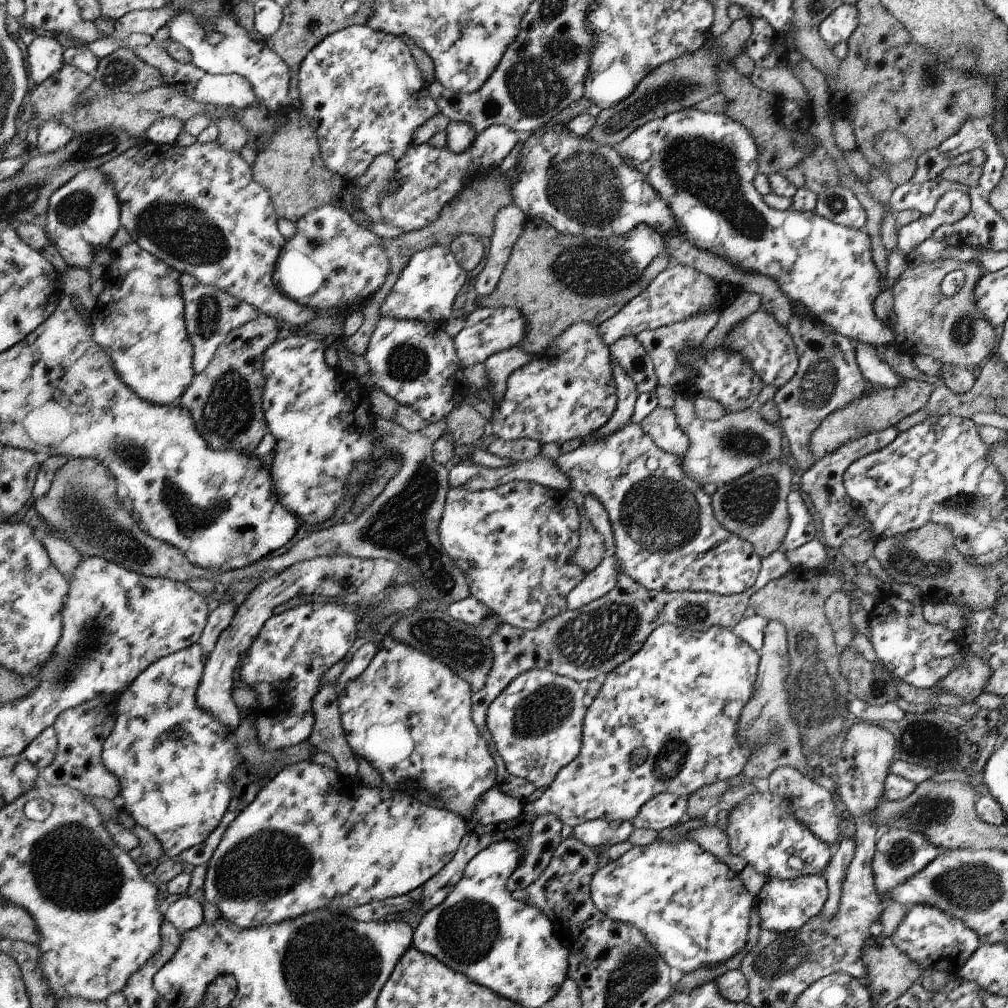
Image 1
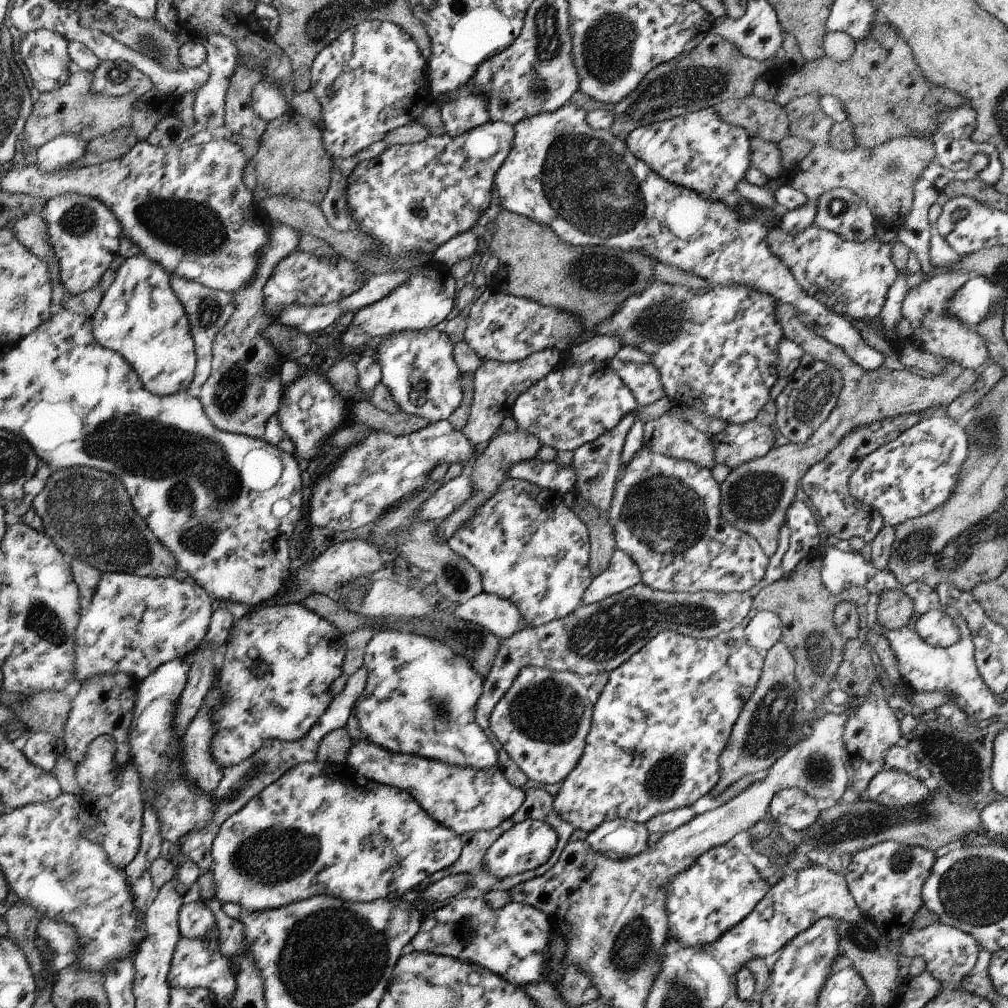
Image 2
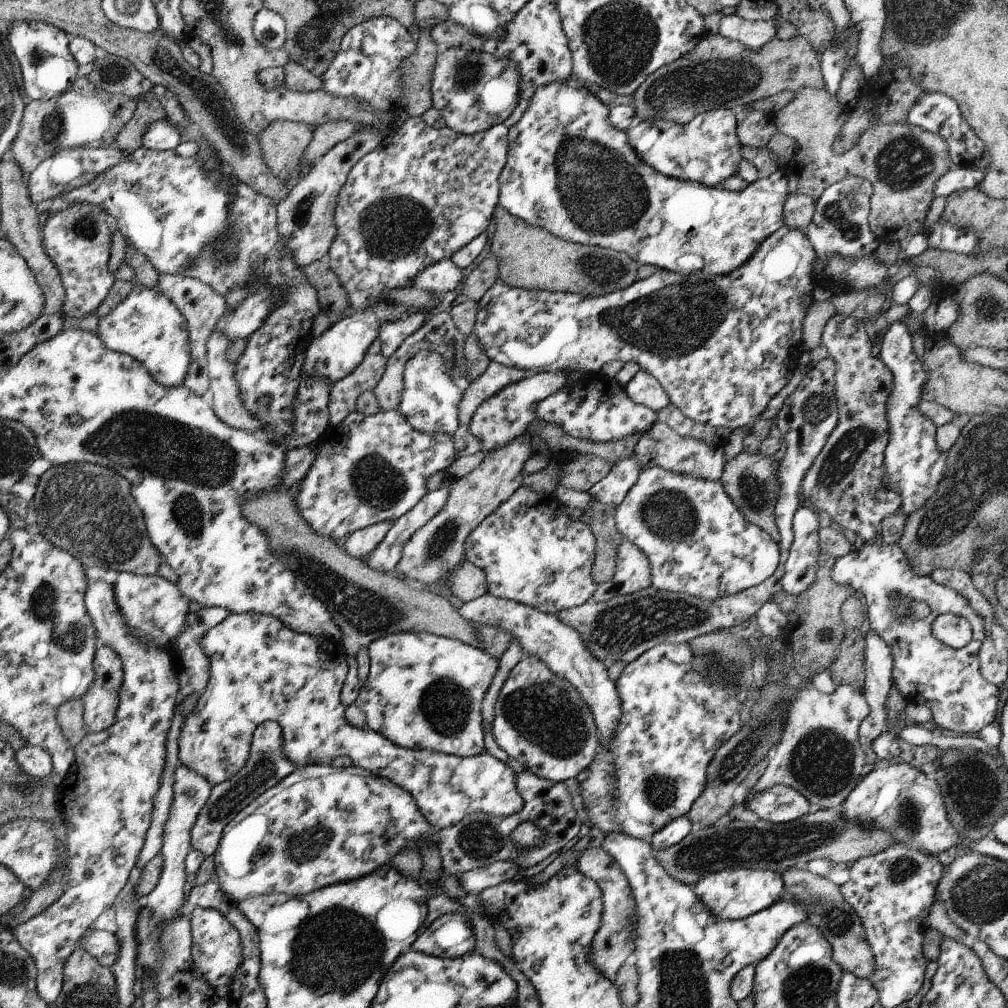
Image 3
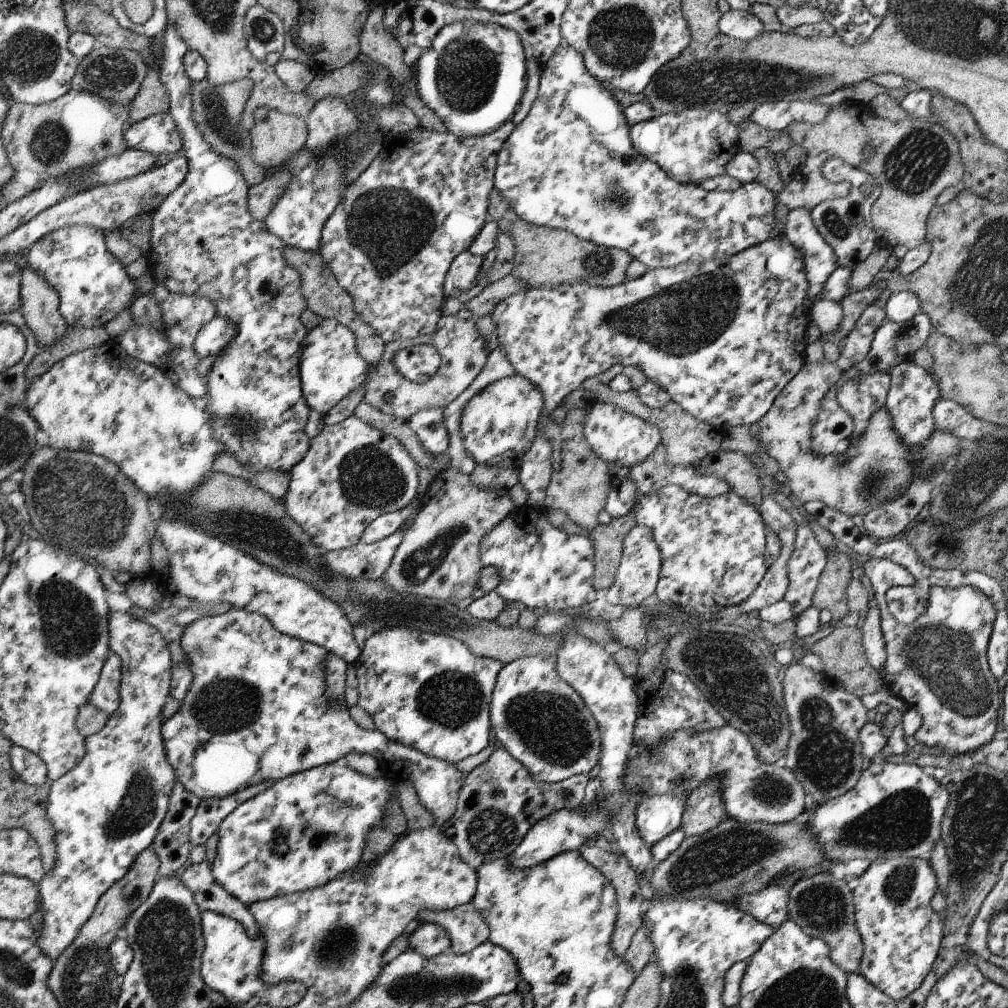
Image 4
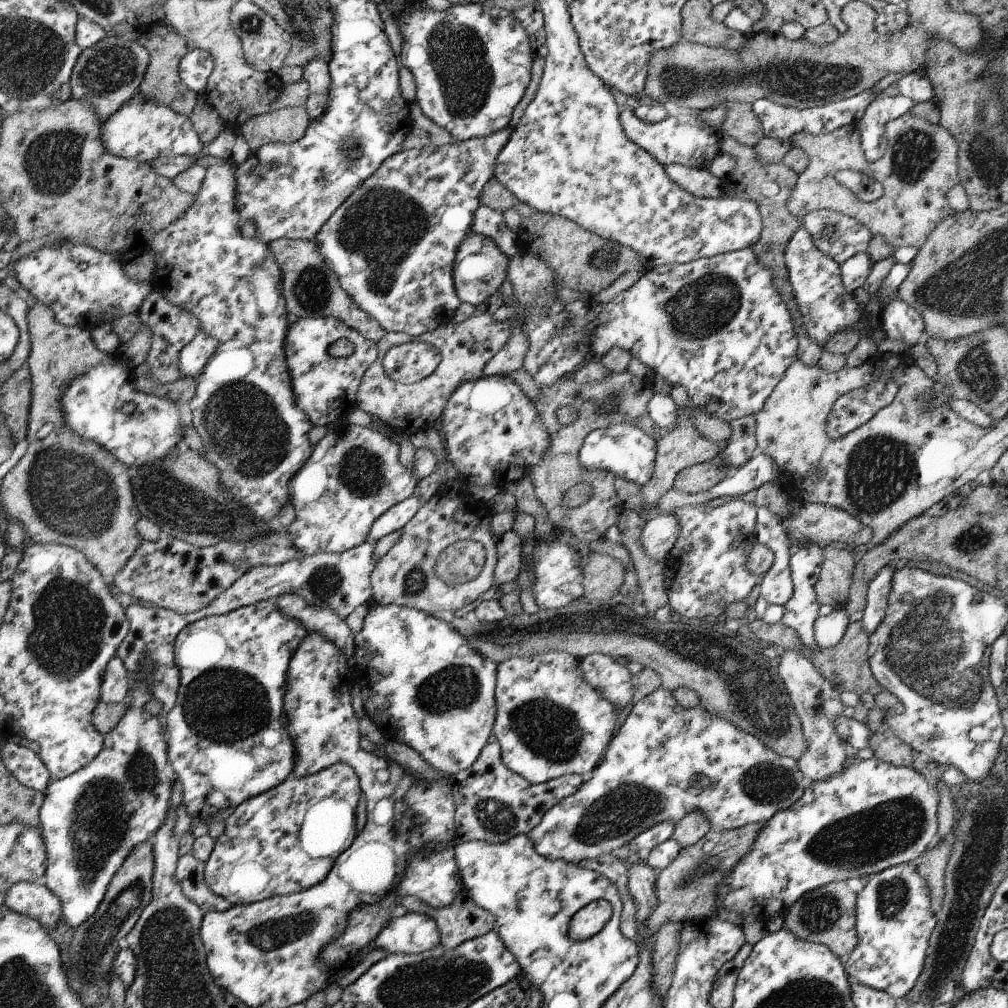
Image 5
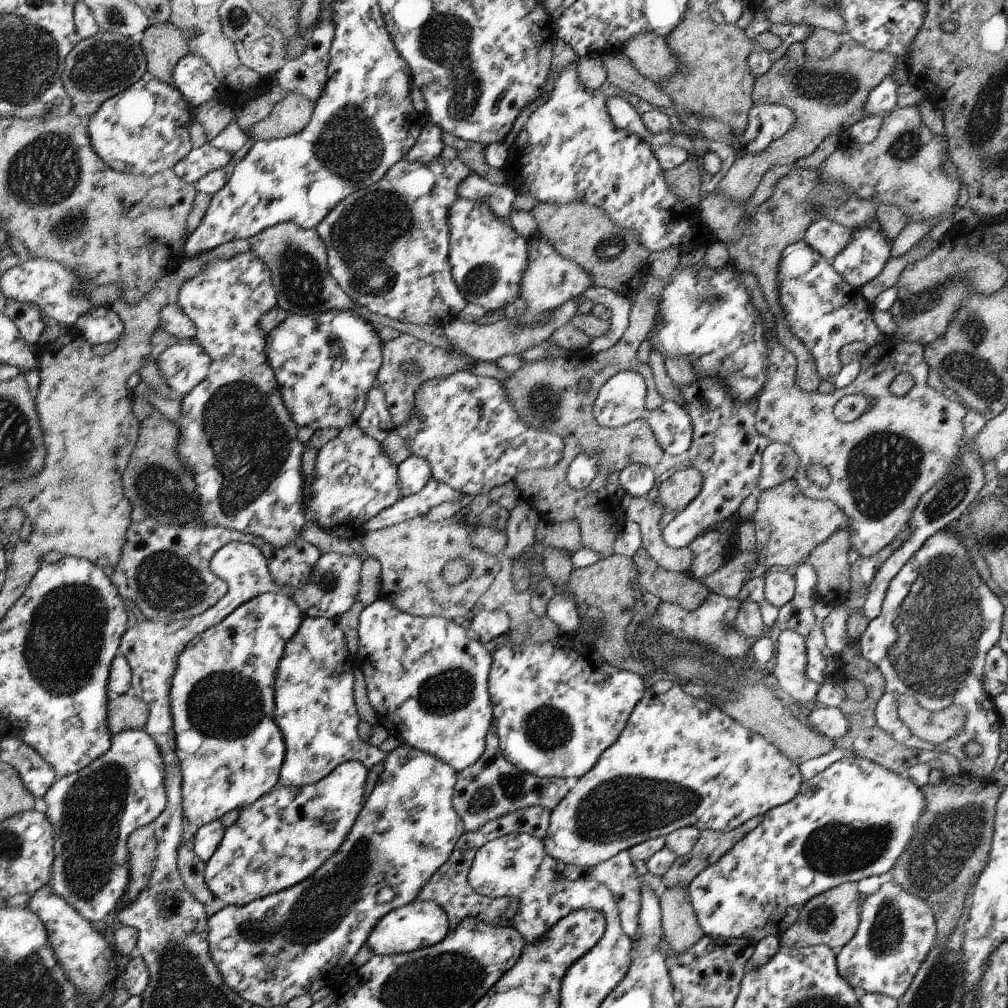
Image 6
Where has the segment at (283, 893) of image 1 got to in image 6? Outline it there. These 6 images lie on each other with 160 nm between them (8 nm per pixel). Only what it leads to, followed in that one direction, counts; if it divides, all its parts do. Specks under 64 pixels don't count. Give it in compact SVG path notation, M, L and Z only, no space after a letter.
M353 759L350 762L338 765L328 777L321 778L320 781L315 782L314 784L301 787L277 785L276 788L272 789L268 794L265 794L264 797L260 798L254 804L243 808L238 820L225 830L225 836L222 839L221 844L218 845L216 852L214 852L213 856L205 863L205 882L213 892L213 896L221 898L228 905L244 906L259 898L268 897L271 894L289 889L291 886L297 885L300 881L304 881L305 878L316 873L318 868L324 864L324 861L328 860L328 858L340 848L340 845L345 842L346 836L348 836L358 813L363 809L366 776L368 776L368 770L364 768L364 764Z

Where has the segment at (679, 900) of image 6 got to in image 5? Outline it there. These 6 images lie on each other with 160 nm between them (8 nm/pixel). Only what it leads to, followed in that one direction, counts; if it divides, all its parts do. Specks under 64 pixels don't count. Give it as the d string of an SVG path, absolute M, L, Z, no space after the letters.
M672 921L655 932L654 986L664 1002L665 994L672 986L679 955L681 954L681 930L685 922Z

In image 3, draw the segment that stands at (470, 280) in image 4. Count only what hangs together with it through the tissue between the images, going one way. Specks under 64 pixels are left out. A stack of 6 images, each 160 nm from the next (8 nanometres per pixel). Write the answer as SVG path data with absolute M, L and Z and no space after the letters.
M452 259L437 262L428 269L421 271L413 281L413 286L430 290L442 298L446 292L454 290L462 280L462 269Z

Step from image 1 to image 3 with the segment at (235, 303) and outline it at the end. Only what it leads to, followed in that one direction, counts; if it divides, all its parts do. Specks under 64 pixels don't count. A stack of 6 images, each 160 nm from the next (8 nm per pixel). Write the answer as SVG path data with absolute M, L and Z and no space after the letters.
M160 273L157 289L166 295L179 308L185 317L187 330L190 330L189 346L194 346L194 366L189 366L190 374L185 376L183 384L188 390L194 391L203 398L208 398L210 392L210 377L208 369L208 342L221 316L230 308L225 296L215 291L213 287L198 279L176 274Z

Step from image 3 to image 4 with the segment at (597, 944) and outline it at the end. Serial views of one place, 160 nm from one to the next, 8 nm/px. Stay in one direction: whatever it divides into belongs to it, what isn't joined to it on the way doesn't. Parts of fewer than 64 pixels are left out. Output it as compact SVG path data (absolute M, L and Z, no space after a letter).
M586 846L580 850L580 853L585 857L586 862L597 867L615 886L618 902L618 922L611 946L614 948L614 952L623 958L625 952L630 948L634 936L636 936L638 930L641 928L641 924L644 922L644 904L646 898L648 898L648 891L642 887L642 884L638 880L637 871L633 869L629 859L625 856L614 854L612 851L607 852L598 846Z

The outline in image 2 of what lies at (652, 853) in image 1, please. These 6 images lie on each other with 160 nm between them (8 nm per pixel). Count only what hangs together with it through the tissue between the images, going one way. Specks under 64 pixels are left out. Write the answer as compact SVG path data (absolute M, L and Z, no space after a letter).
M715 847L681 872L668 885L668 936L676 937L681 945L703 947L716 942L722 933L744 921L769 894L770 885L748 857L737 848Z

